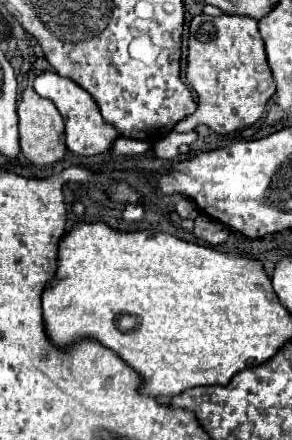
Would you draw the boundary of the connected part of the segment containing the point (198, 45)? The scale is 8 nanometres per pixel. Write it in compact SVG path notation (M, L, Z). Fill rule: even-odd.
M194 16L190 22L186 78L198 96L198 110L178 122L174 131L186 133L204 124L218 134L230 134L258 122L264 116L266 102L276 92L258 22L250 16Z

